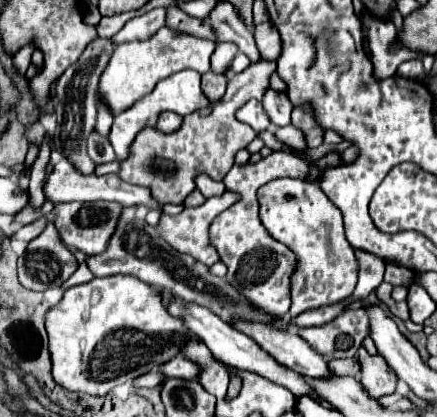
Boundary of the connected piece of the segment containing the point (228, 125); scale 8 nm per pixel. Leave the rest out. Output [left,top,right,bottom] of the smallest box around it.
[119,60,275,204]

